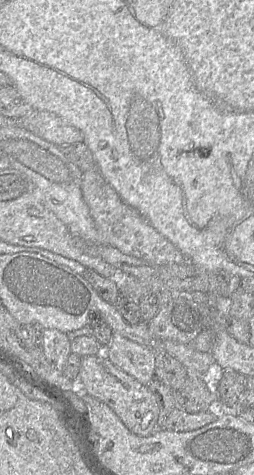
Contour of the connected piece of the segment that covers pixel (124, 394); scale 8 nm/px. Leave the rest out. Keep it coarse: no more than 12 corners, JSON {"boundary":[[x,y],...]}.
{"boundary":[[103,353],[82,357],[78,389],[138,436],[158,428],[156,397]]}

